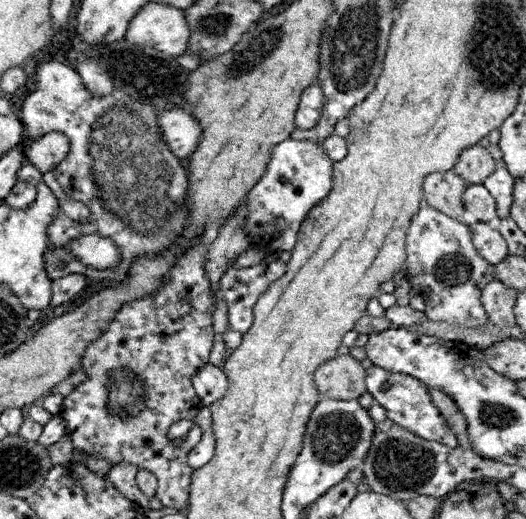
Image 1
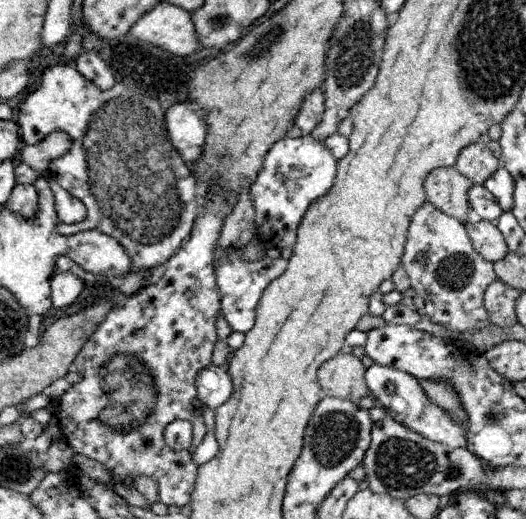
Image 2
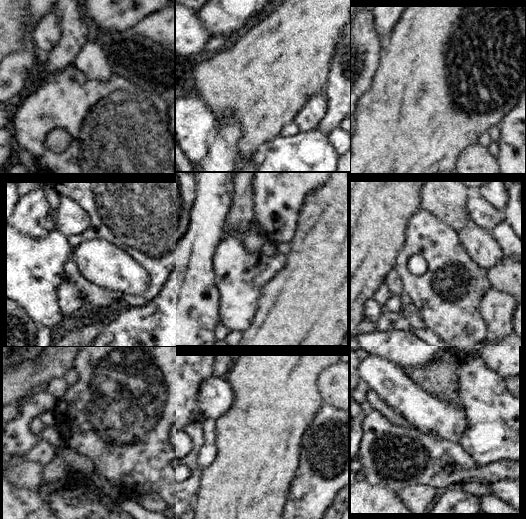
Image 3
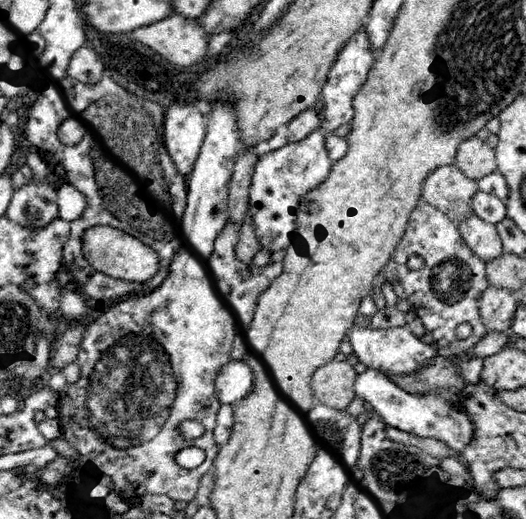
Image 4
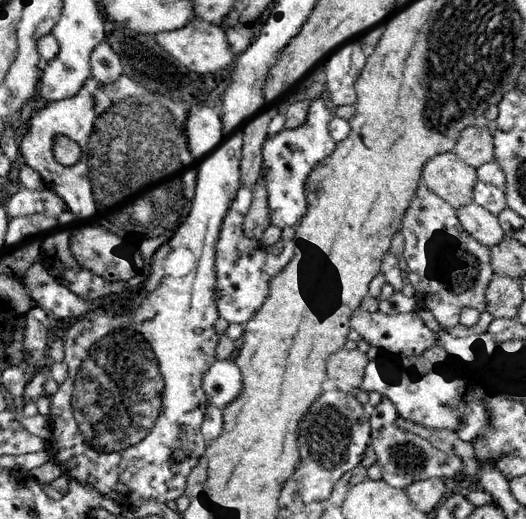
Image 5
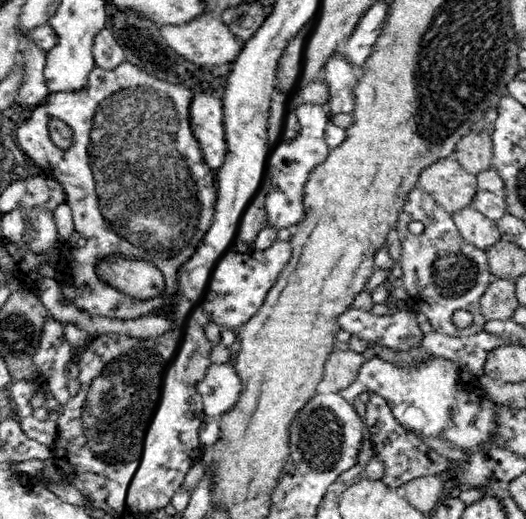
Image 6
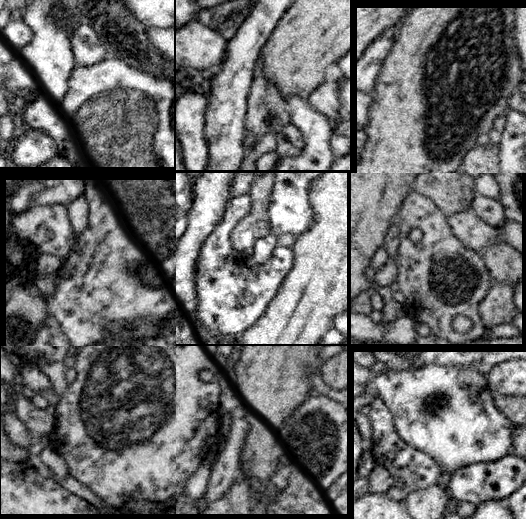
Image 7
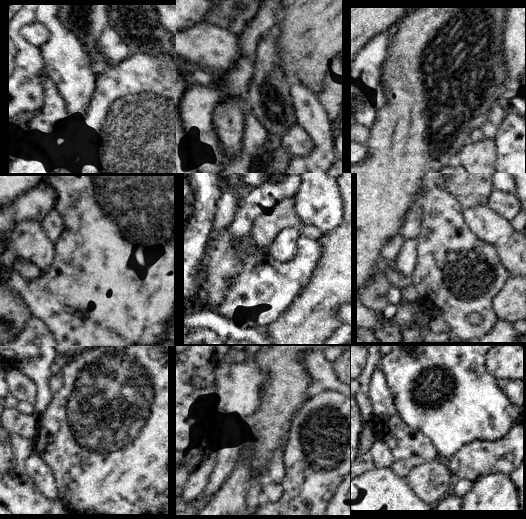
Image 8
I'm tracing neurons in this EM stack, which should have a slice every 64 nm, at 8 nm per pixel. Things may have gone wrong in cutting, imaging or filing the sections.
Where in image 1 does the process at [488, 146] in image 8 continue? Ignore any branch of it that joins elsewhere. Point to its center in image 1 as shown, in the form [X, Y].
[476, 164]

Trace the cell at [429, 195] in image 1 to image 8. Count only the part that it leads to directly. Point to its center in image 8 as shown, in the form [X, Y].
[460, 175]

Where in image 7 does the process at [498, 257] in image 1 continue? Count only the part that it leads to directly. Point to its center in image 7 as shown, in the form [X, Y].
[474, 233]

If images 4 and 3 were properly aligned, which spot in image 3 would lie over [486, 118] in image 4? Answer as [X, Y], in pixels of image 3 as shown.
[488, 121]

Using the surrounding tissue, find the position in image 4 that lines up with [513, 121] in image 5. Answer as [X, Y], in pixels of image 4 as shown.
[515, 132]

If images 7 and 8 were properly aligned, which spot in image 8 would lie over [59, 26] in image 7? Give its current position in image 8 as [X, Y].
[79, 29]

